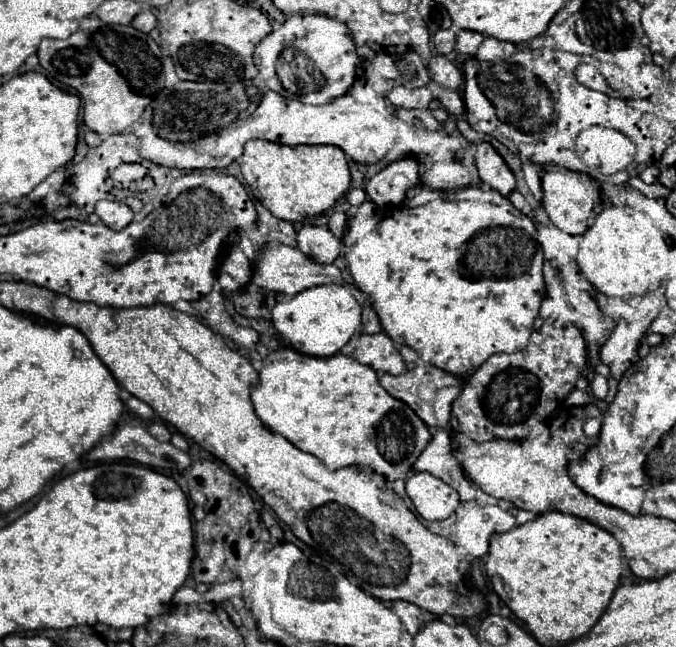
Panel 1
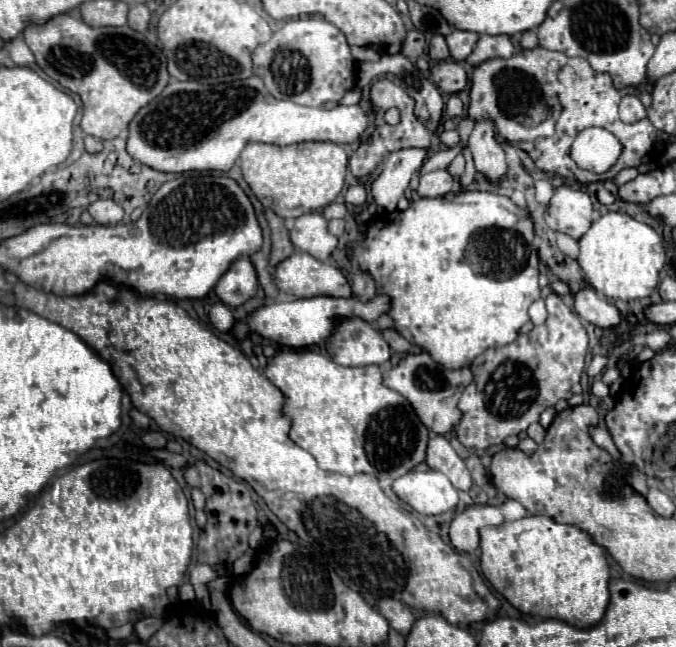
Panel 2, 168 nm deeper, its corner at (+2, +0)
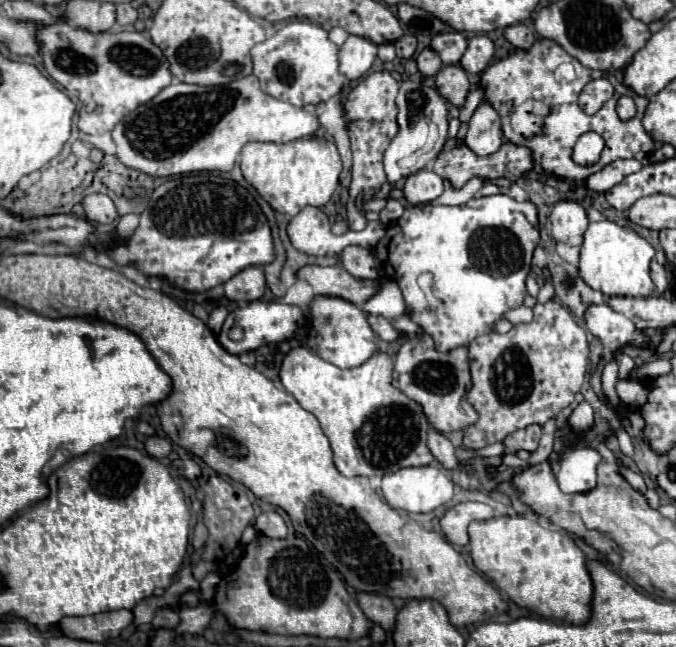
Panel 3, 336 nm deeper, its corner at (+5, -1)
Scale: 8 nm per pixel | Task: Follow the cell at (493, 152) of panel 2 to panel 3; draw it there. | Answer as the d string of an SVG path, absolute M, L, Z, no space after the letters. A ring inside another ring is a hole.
M482 101L474 111L464 141L478 155L490 155L492 151L498 151L502 143L502 127L498 113L488 101Z

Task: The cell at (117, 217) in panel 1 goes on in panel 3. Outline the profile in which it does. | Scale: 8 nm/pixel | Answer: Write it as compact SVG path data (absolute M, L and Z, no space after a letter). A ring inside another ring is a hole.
M94 193L94 195L86 195L82 199L82 207L86 211L86 217L94 223L112 223L118 213L116 213L116 207L114 207L114 201L108 197L108 195L100 195L100 193Z

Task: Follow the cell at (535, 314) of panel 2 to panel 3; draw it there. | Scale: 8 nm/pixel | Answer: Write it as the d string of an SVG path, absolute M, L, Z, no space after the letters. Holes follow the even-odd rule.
M524 305L510 309L508 313L504 313L504 319L508 319L510 323L528 323L528 321L532 321L532 309L528 309Z

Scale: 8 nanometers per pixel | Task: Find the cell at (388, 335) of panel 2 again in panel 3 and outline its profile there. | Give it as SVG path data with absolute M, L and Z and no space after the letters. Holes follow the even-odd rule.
M370 313L366 317L368 317L368 323L374 329L374 333L378 333L384 341L396 341L398 339L398 331L392 327L392 323L386 317L370 315Z

